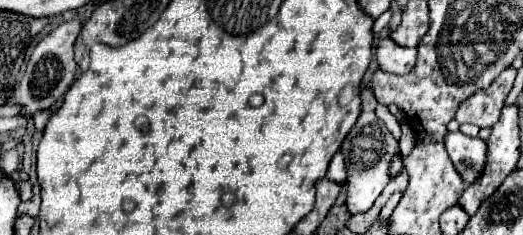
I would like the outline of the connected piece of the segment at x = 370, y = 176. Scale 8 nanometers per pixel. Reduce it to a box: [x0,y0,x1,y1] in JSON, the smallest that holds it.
[341,88,399,212]

